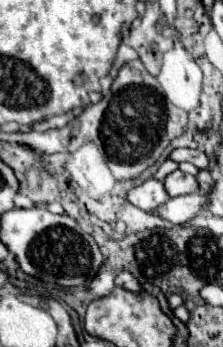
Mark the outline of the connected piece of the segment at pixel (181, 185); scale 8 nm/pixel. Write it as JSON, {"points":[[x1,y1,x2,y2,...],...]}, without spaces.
{"points":[[174,170,172,174,166,176,164,188,166,188,168,196,182,196,182,194,198,192,198,182,196,182,194,176,184,174,184,172,180,172,180,170]]}

